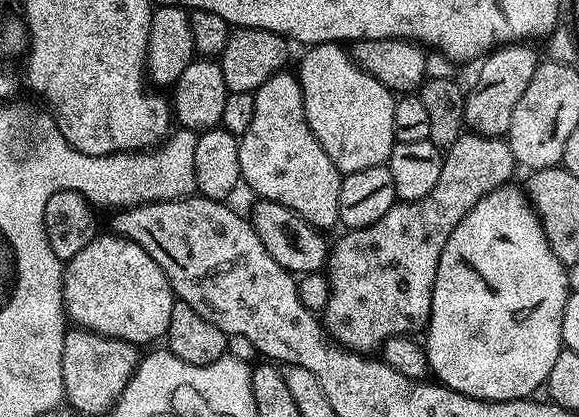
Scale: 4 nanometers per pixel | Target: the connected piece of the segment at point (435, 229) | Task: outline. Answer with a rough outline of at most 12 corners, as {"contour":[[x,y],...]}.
{"contour":[[465,132],[429,196],[333,242],[321,314],[367,356],[431,319],[453,228],[517,171]]}

